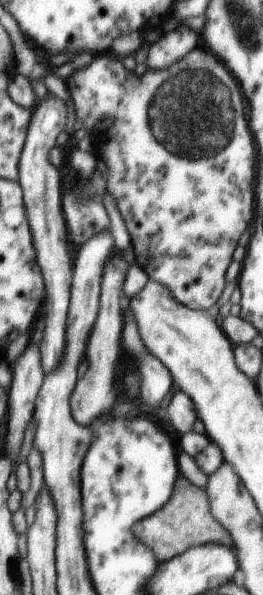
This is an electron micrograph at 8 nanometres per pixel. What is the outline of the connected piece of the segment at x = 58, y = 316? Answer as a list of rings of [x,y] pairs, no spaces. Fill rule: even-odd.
[[[50,95],[35,108],[34,123],[30,125],[30,143],[26,145],[22,157],[22,185],[26,187],[26,203],[30,203],[30,219],[34,219],[34,239],[38,239],[40,265],[46,275],[46,283],[50,283],[50,303],[46,317],[46,339],[42,345],[44,351],[44,369],[54,371],[64,353],[66,353],[66,337],[68,337],[68,319],[70,319],[70,301],[72,301],[72,281],[74,281],[74,259],[70,255],[68,245],[68,225],[64,217],[62,203],[62,175],[58,167],[50,161],[50,151],[58,145],[62,131],[68,127],[68,103],[56,95]]]

